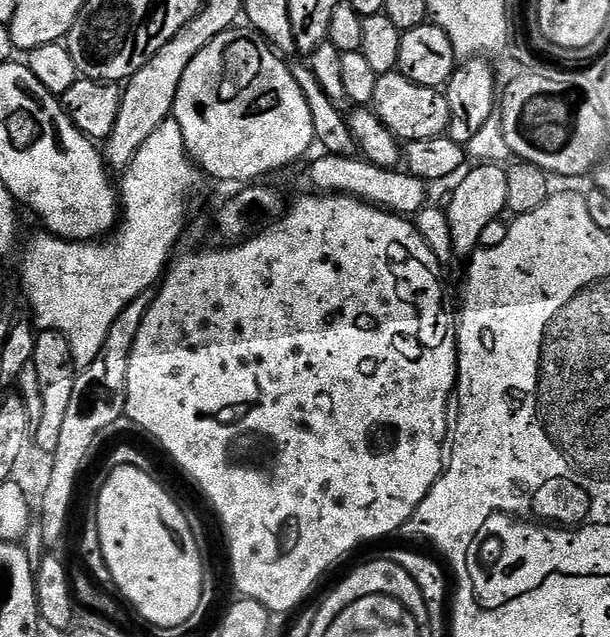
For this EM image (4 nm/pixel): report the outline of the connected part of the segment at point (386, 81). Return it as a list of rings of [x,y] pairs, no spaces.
[[[398,71],[377,76],[371,108],[378,115],[378,119],[382,119],[384,126],[401,143],[443,137],[450,127],[450,103],[447,102],[445,94],[438,89],[422,87],[418,83],[406,79],[406,75],[402,75]]]

